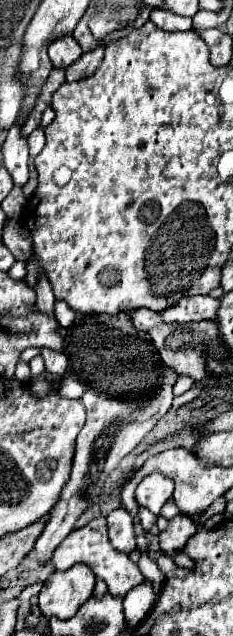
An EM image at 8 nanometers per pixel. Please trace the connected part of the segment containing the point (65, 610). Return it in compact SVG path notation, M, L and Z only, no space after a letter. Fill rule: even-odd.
M85 562L63 572L53 572L39 592L41 614L47 618L57 616L61 620L71 618L81 604L91 598L93 586L95 574Z

